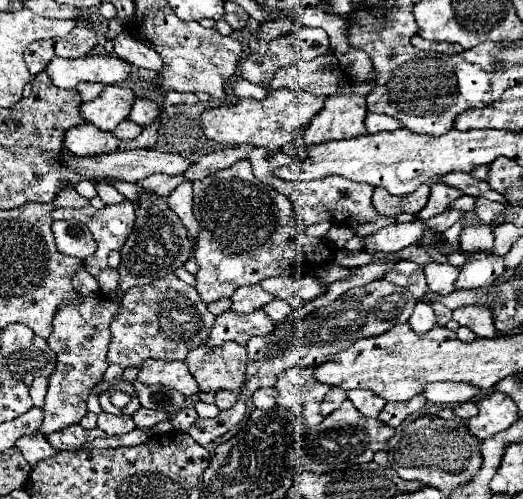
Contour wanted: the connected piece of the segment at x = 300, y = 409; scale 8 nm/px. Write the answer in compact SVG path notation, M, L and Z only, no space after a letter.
M310 365L306 369L302 367L286 369L284 373L278 375L276 383L278 389L276 403L280 407L292 409L298 415L304 415L308 427L316 427L320 425L320 421L324 421L324 417L320 415L320 401L330 389L330 385L316 381L314 377L316 367L318 365Z

